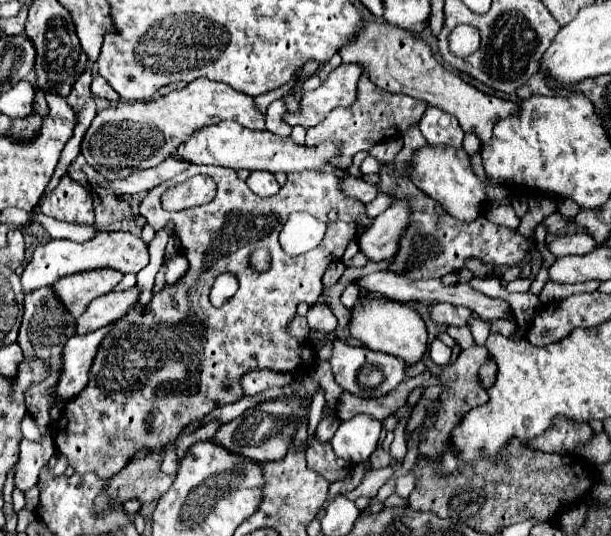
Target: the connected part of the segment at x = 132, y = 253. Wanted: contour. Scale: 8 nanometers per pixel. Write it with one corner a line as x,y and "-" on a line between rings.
98,232
92,240
82,242
82,244
72,242
72,240
50,240
48,244
36,248
32,262
22,272
22,286
24,286
24,292
30,294
42,286
54,284
58,278
92,270
97,266
114,266
122,274
130,274
130,272
136,274
146,264
148,264
146,242
138,240
138,236
128,234
128,232

